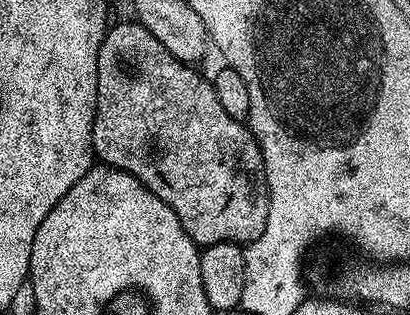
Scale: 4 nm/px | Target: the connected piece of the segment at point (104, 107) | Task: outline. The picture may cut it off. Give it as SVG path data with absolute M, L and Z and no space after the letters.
M138 22L130 23L117 24L114 28L112 25L106 31L103 42L99 46L99 58L97 59L97 109L93 112L93 150L96 159L102 165L118 168L127 174L131 174L140 184L147 186L147 190L151 190L159 199L167 202L167 206L171 206L171 210L175 210L183 230L187 230L189 237L198 246L211 244L248 246L255 238L259 238L259 234L263 234L263 226L267 226L267 206L269 205L269 191L265 185L265 167L263 166L263 158L257 145L257 139L253 137L253 133L249 131L242 121L231 118L231 114L227 114L227 110L223 110L219 98L215 98L212 83L208 79L204 80L196 72L196 67L175 58L170 50L167 50L166 46L163 46L163 43L159 42L159 39L151 34L150 30L145 29Z

